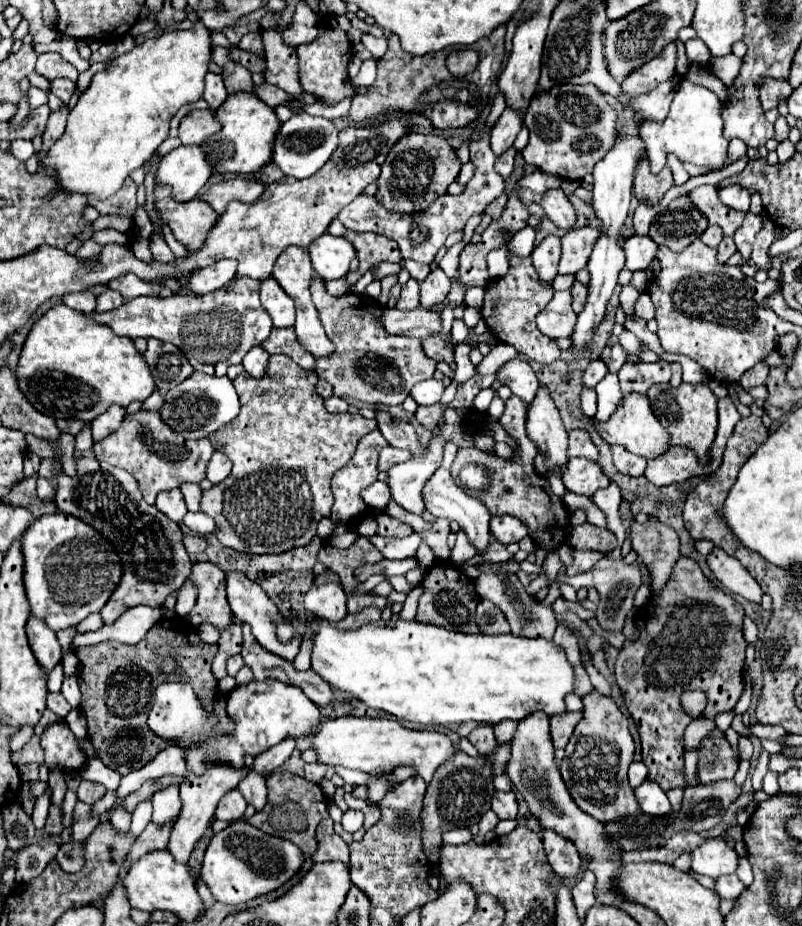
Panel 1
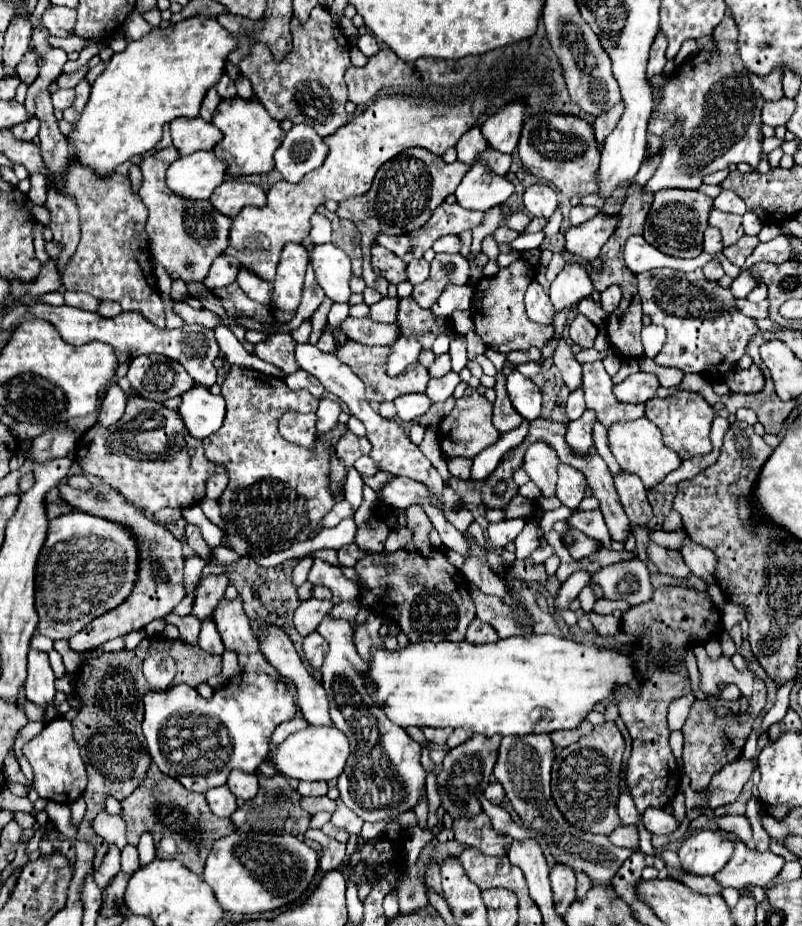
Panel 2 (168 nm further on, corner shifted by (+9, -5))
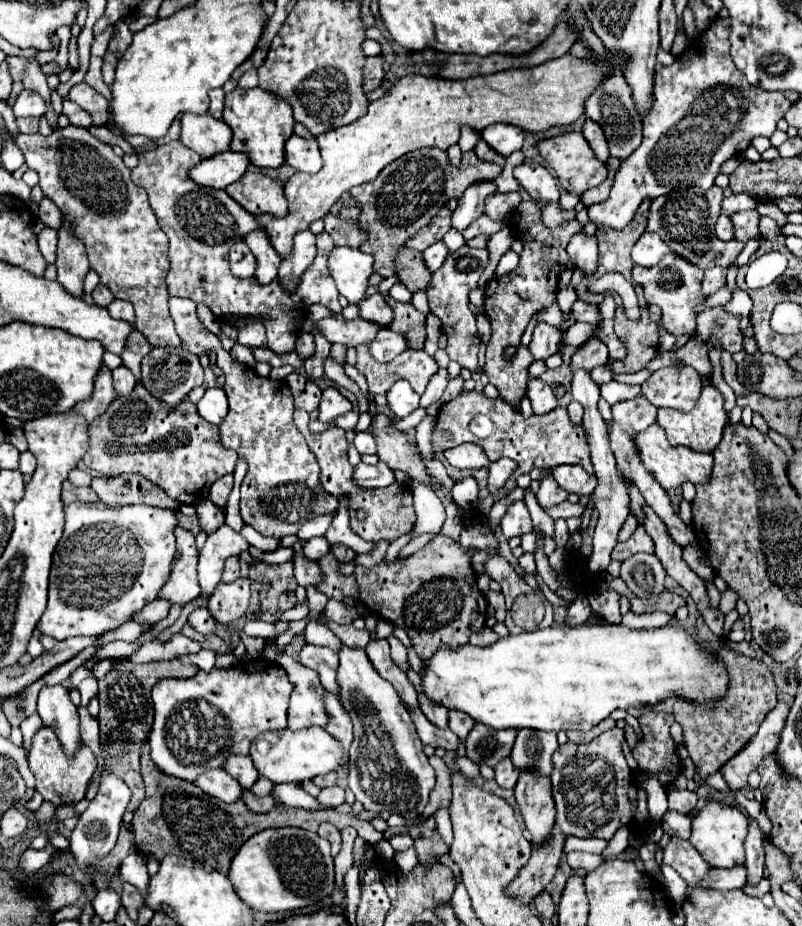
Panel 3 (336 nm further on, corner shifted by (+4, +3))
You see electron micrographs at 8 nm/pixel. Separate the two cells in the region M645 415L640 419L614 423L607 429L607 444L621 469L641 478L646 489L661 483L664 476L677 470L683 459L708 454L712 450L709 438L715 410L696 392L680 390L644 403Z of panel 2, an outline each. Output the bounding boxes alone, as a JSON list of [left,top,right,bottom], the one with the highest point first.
[[644,390,715,459],[607,415,683,489]]

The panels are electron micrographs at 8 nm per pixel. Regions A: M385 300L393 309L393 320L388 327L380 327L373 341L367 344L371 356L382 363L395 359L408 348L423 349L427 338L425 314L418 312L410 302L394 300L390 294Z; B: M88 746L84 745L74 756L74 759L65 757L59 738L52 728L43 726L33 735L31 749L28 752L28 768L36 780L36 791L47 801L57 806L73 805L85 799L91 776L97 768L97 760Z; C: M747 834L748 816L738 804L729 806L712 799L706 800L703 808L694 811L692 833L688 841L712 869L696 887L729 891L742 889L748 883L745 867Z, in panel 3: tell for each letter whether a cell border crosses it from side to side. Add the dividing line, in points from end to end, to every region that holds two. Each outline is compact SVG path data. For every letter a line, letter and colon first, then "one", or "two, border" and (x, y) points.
A: two, border (387, 327), (400, 333), (408, 347)
B: one
C: two, border (744, 866), (738, 864), (728, 868), (714, 867), (712, 869)

